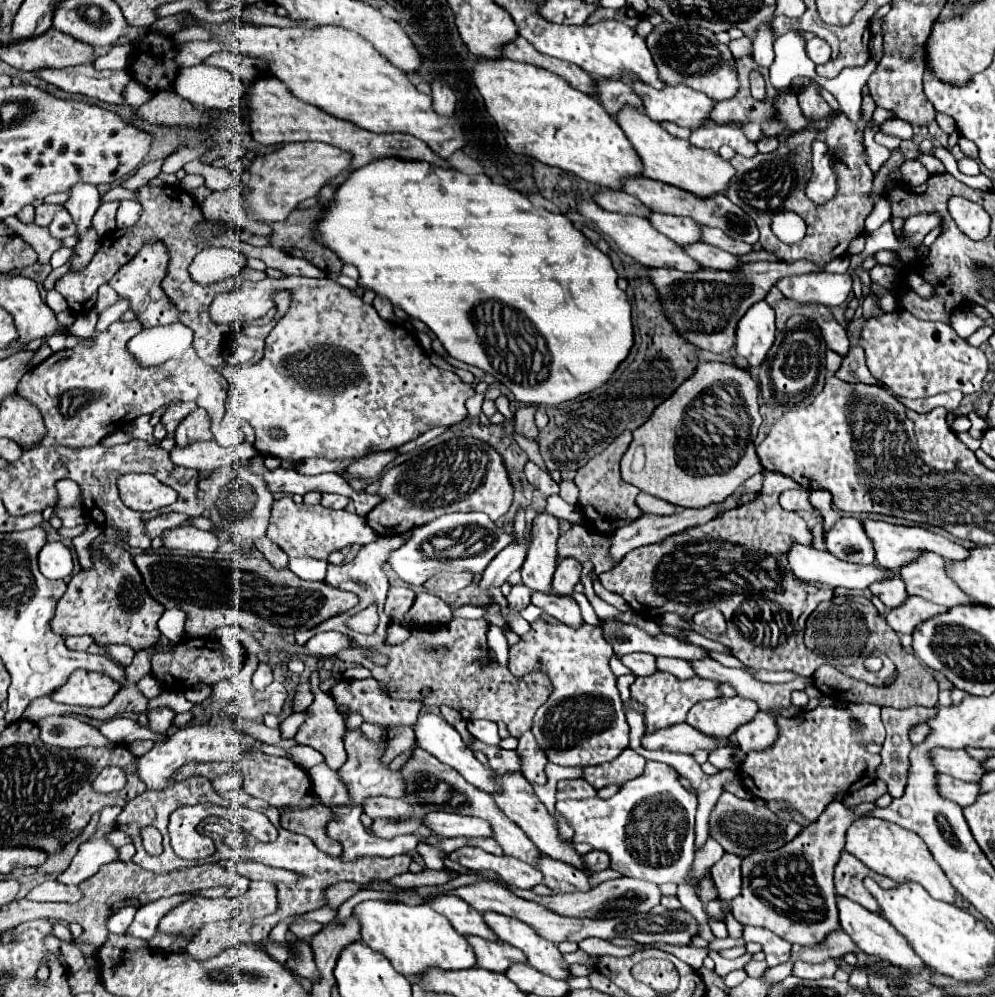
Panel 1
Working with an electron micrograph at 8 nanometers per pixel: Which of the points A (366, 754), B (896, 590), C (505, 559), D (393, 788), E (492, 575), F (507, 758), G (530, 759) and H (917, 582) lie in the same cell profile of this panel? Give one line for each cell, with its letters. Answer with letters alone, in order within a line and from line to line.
A D
B
C E
F
G
H

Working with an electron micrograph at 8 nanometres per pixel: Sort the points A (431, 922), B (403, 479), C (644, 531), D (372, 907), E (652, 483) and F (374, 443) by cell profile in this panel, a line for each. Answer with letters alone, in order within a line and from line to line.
A D
B
C
E
F

